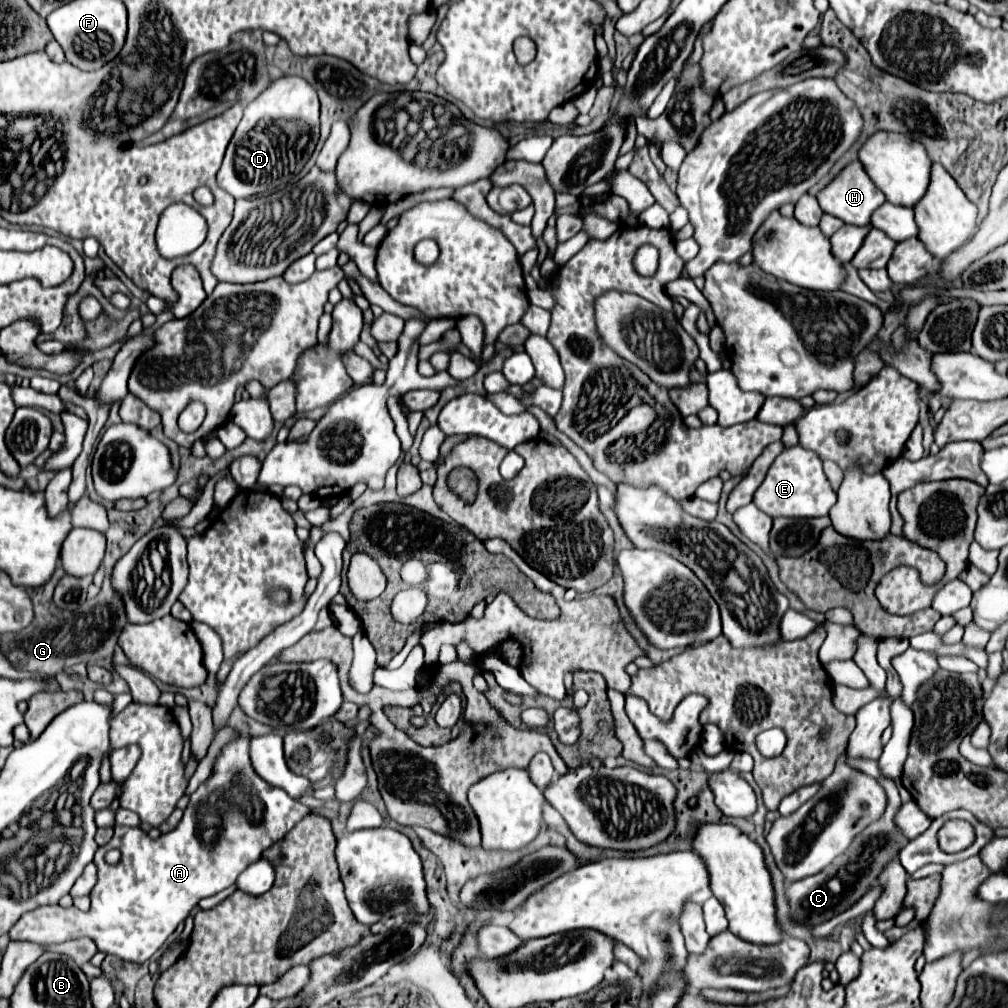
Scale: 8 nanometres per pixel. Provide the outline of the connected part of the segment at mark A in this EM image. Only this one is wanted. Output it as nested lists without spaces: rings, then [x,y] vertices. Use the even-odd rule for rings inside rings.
[[[236,732],[236,736],[224,744],[220,750],[210,778],[198,786],[198,790],[190,796],[190,802],[184,810],[180,824],[160,834],[152,840],[144,830],[130,828],[130,826],[116,826],[114,836],[106,846],[96,850],[94,862],[98,866],[98,884],[92,890],[92,906],[88,912],[78,910],[76,906],[62,908],[62,906],[40,906],[36,910],[26,912],[8,932],[10,940],[16,942],[34,942],[40,946],[50,946],[66,940],[76,940],[88,936],[96,942],[98,950],[104,954],[114,954],[126,962],[142,964],[150,960],[150,956],[166,942],[166,938],[186,920],[190,910],[206,896],[212,896],[228,886],[232,886],[242,870],[246,870],[254,860],[262,856],[262,852],[272,846],[276,840],[286,836],[294,828],[298,820],[308,814],[308,808],[294,798],[290,798],[284,790],[274,788],[262,780],[250,762],[250,740],[252,736],[246,732]],[[108,850],[120,850],[118,864],[108,864],[104,860]]]

